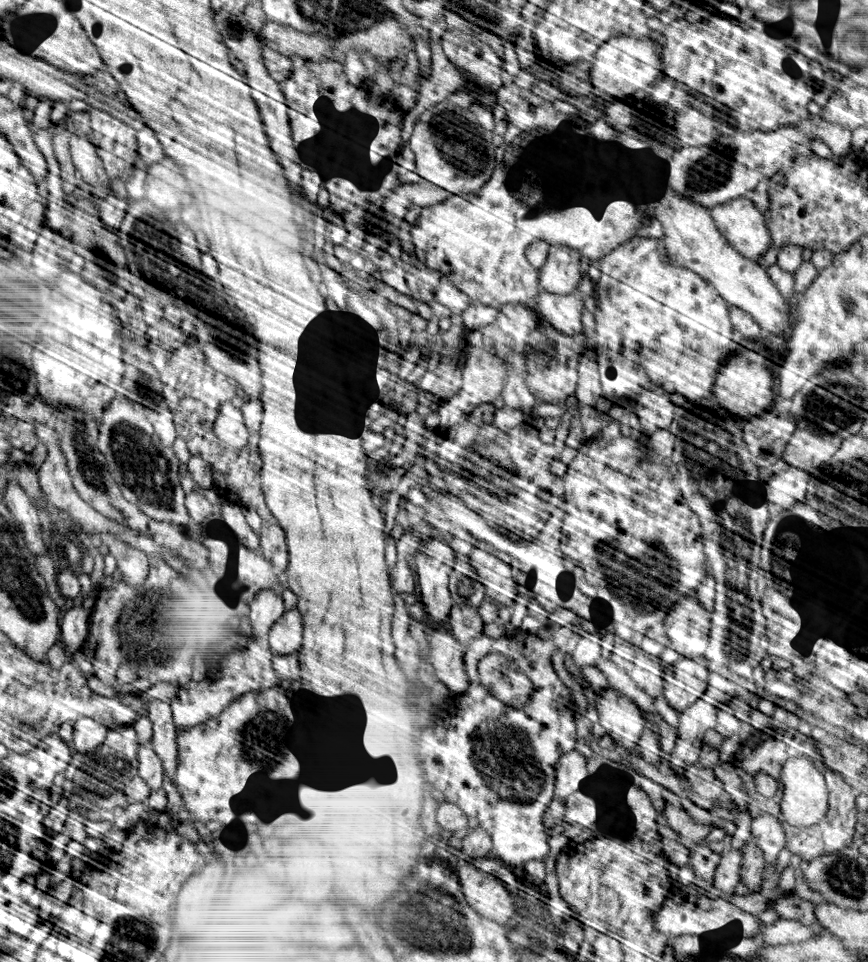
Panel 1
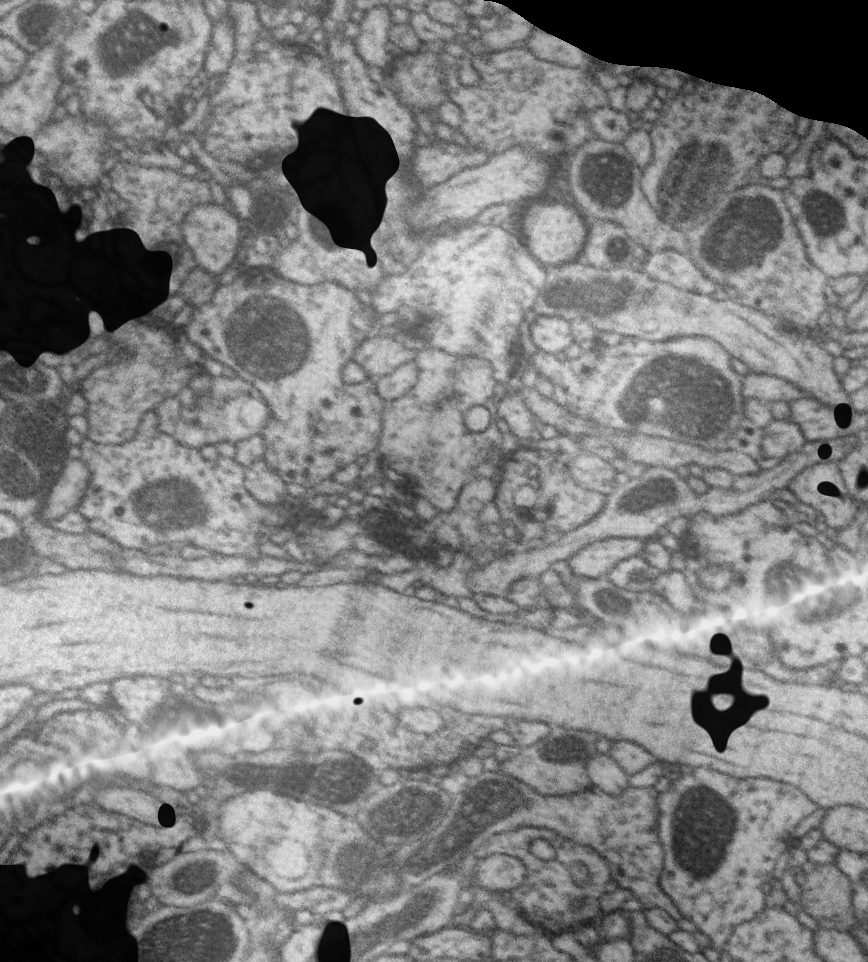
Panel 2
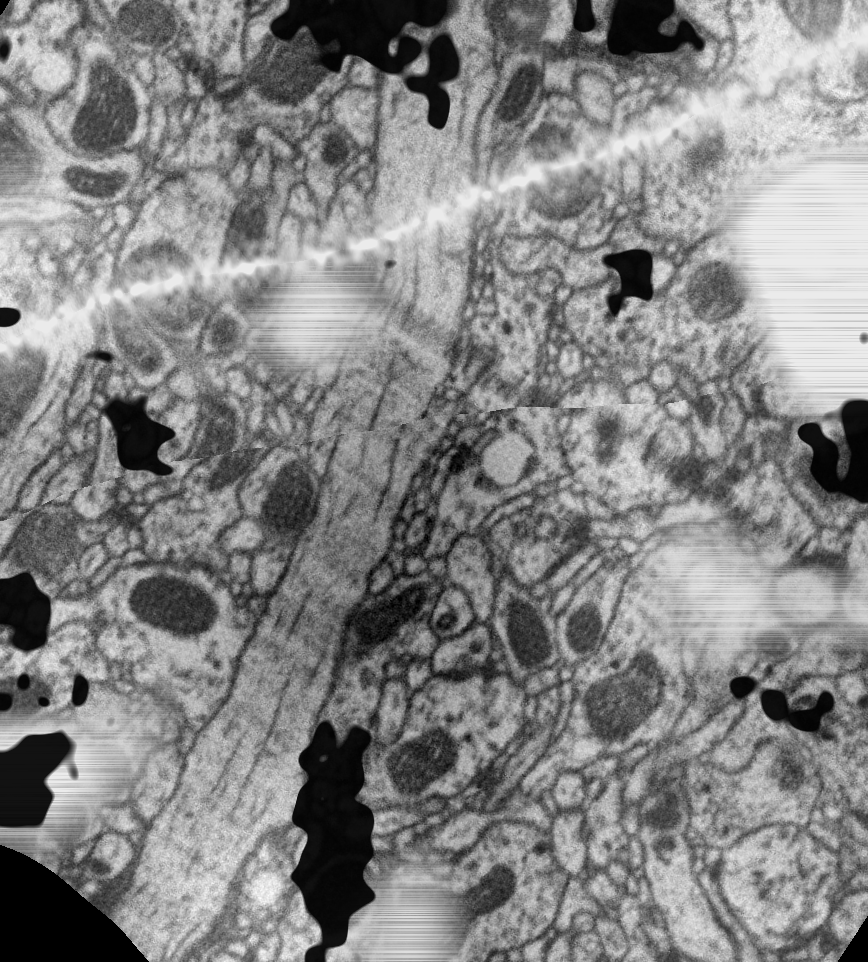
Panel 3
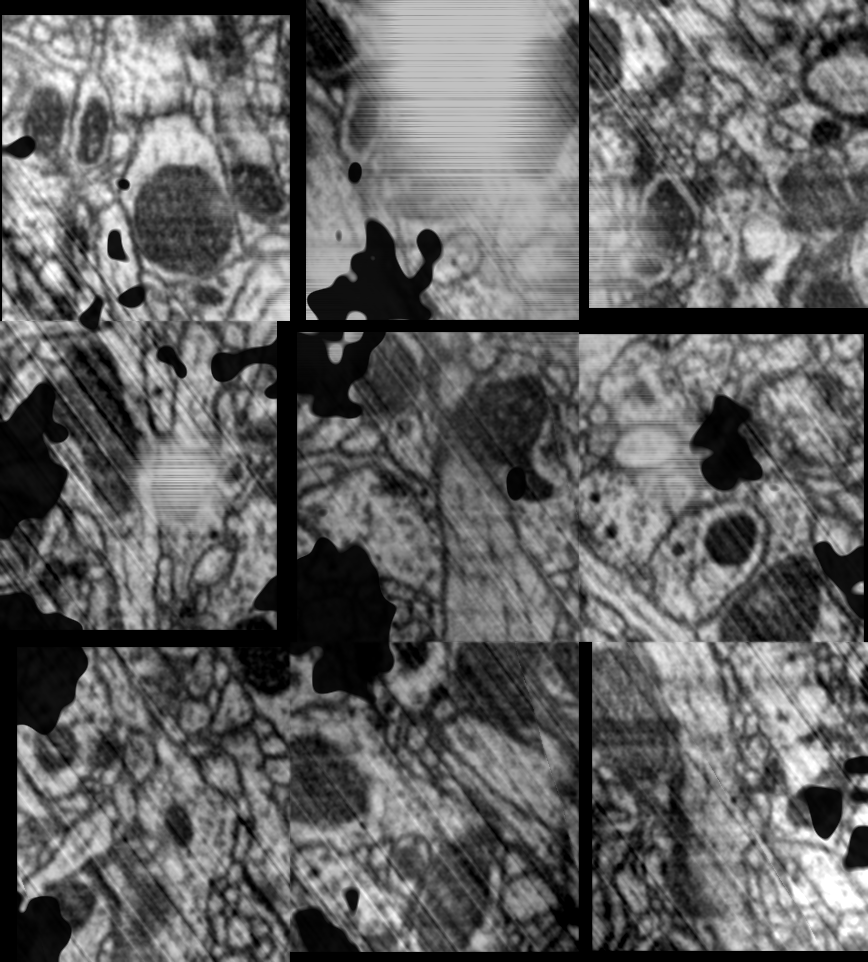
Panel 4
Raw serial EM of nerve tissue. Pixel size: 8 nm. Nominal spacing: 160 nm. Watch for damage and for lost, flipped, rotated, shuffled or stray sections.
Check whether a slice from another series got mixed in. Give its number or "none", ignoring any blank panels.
none

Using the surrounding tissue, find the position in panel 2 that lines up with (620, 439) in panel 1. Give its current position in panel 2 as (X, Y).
(549, 371)

